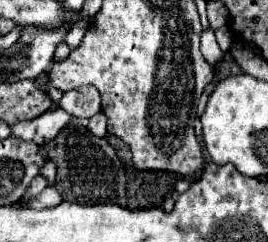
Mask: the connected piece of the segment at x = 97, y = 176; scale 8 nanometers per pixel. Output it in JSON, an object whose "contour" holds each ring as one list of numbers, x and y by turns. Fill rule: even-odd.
{"contour":[[66,125,50,143,42,145,42,151,56,163,56,187,60,189,64,201,70,203,118,203,126,205,126,173,116,151,102,137,94,137,82,125]]}

